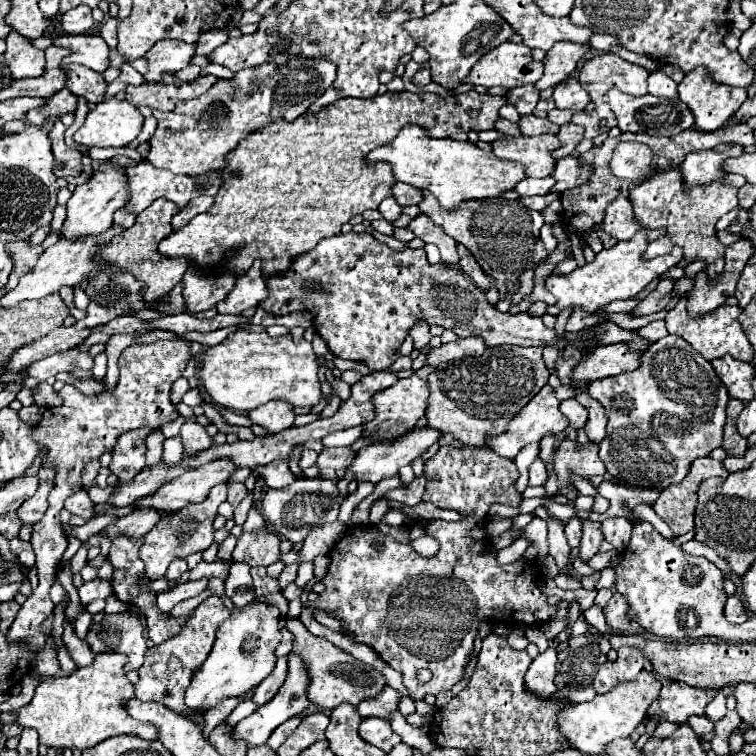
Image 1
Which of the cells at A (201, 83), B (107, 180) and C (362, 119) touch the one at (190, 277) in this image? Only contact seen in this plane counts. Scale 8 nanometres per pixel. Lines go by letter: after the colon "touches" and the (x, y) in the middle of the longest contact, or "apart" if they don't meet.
A: apart
B: apart
C: touches (212, 274)

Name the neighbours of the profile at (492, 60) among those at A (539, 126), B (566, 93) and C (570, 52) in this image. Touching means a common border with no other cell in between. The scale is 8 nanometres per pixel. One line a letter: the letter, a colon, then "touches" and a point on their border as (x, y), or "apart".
A: apart
B: apart
C: touches (542, 72)

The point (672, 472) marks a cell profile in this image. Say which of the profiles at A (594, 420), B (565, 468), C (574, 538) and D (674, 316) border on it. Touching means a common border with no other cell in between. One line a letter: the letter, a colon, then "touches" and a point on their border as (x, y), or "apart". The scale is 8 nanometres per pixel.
A: touches (604, 412)
B: touches (600, 458)
C: apart
D: touches (690, 345)

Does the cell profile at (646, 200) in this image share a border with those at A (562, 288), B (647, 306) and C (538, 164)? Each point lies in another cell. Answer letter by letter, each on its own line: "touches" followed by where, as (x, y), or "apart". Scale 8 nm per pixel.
A: touches (655, 239)
B: apart
C: apart

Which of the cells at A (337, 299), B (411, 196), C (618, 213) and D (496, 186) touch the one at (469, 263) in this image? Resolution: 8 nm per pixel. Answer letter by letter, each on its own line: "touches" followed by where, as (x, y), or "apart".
A: touches (471, 279)
B: apart
C: apart
D: apart

